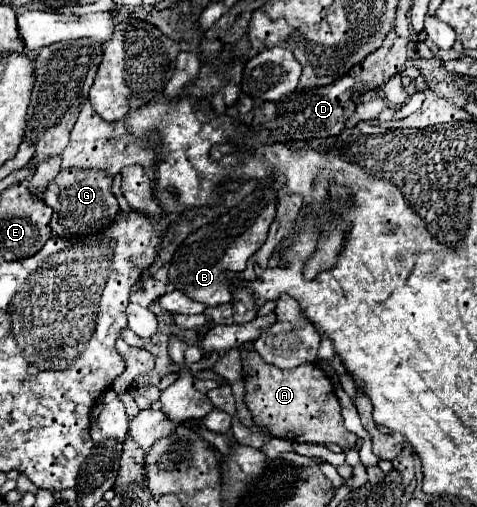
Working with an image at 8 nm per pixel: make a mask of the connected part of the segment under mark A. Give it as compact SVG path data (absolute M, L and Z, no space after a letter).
M241 351L245 375L245 403L253 413L253 421L269 427L273 437L297 443L337 443L341 449L351 449L357 435L347 431L341 419L341 407L333 391L333 383L321 365L305 363L295 369L279 369L265 363L257 351Z

